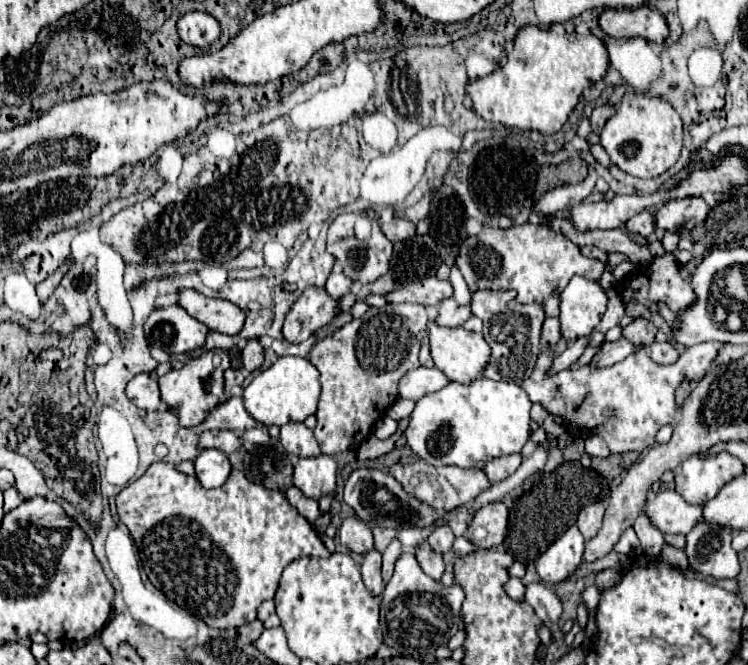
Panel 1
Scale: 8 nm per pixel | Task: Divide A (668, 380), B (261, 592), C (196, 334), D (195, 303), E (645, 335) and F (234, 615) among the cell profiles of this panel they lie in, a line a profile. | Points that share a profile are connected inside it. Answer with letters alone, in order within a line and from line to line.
A
B F
C
D
E

